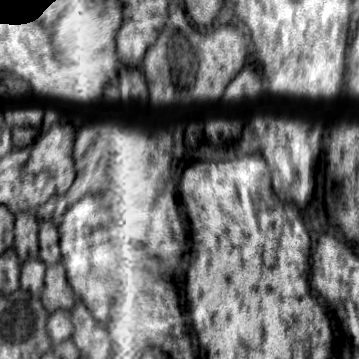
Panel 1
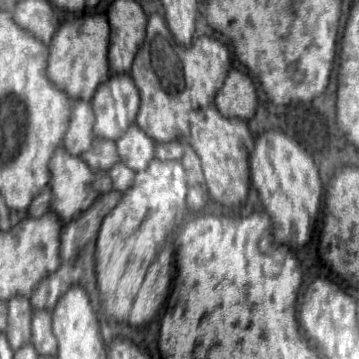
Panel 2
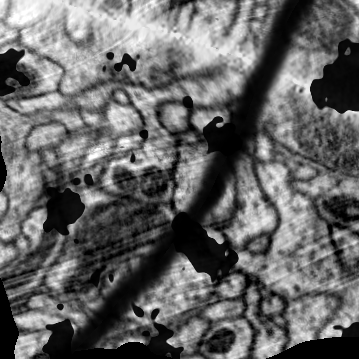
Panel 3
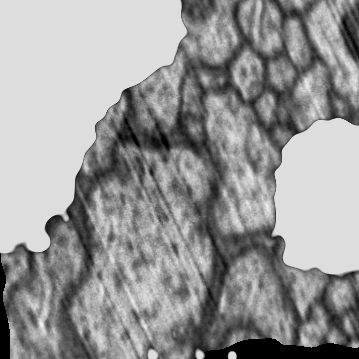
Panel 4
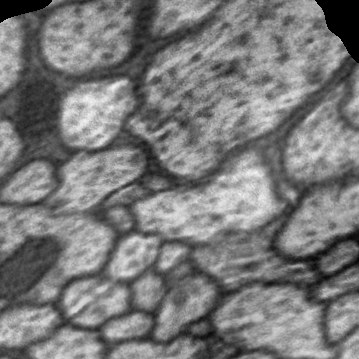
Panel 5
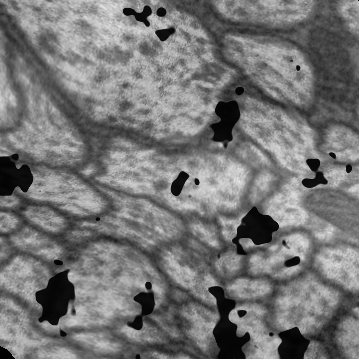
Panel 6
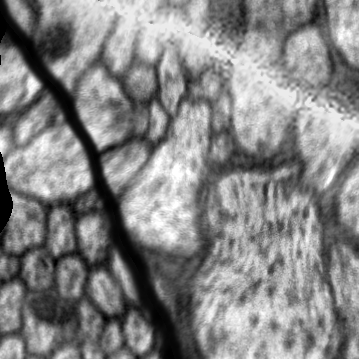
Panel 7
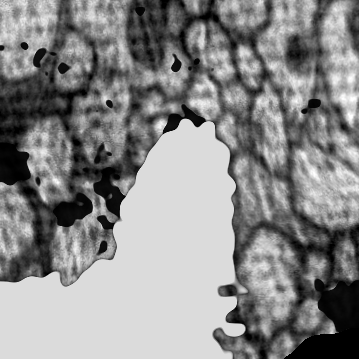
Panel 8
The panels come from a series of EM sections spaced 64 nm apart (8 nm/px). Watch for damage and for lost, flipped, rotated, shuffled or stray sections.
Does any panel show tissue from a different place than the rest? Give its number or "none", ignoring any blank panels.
3

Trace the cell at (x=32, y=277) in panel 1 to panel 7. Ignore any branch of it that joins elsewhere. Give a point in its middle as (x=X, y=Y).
(x=70, y=269)

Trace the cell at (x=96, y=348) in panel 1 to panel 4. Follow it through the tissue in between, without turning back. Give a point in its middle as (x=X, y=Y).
(x=313, y=334)

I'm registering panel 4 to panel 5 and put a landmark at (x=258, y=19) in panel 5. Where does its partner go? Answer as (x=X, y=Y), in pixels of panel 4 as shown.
(x=111, y=306)

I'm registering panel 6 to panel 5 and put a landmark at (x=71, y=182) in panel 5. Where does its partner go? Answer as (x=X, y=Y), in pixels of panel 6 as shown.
(x=306, y=145)

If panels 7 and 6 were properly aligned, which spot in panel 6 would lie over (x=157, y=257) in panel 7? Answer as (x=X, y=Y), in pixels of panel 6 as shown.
(x=96, y=152)

